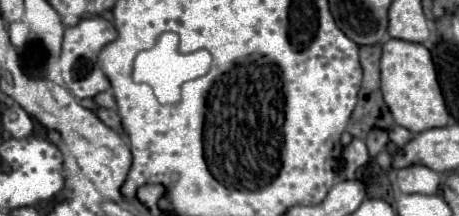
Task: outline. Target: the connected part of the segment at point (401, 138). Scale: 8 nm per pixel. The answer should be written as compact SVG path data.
M395 125L395 127L389 129L389 139L391 139L397 147L403 147L411 137L413 137L413 133L407 131L407 129L403 129L403 127L397 127L397 125Z

